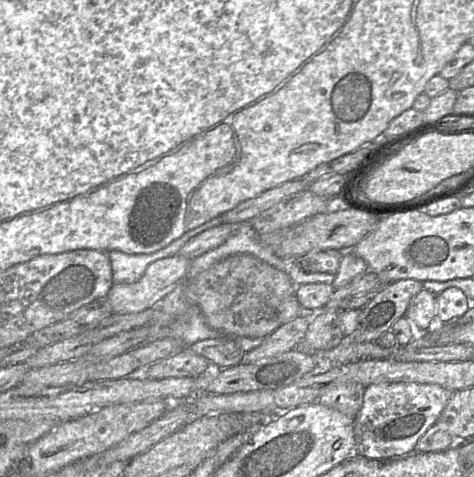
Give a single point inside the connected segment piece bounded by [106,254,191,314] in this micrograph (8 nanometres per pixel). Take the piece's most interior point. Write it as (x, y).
(160, 277)

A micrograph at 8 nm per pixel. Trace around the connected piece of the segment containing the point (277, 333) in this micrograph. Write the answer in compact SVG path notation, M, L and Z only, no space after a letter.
M311 312L309 315L300 315L282 324L278 329L266 336L260 346L245 352L240 363L254 364L294 349L304 339L312 317L316 313Z

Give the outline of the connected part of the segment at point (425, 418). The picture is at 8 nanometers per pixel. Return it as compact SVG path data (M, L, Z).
M379 383L365 387L363 403L354 424L356 453L369 459L388 460L416 452L419 438L438 421L451 395L451 390L428 383Z

